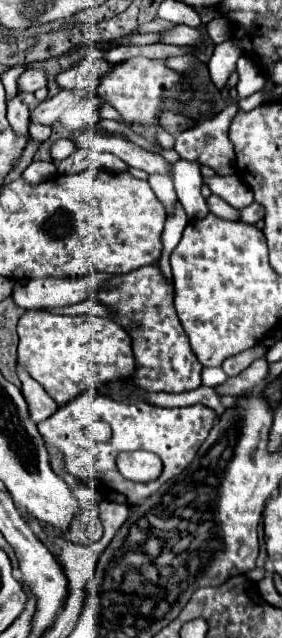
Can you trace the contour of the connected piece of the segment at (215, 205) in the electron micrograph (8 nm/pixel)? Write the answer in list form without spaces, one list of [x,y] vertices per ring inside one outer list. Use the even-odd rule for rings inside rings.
[[[210,196],[208,200],[208,210],[212,212],[212,214],[216,214],[218,218],[222,218],[222,220],[232,220],[232,222],[240,222],[240,212],[236,210],[236,208],[232,208],[228,202],[224,202],[222,198],[218,198],[218,196]]]

